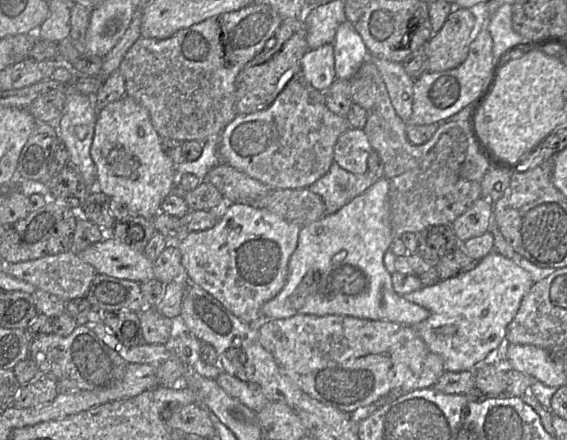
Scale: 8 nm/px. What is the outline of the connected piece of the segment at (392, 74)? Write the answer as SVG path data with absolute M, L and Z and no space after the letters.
M369 56L369 60L379 70L397 115L408 123L412 114L415 80L406 73L401 63L374 56Z

